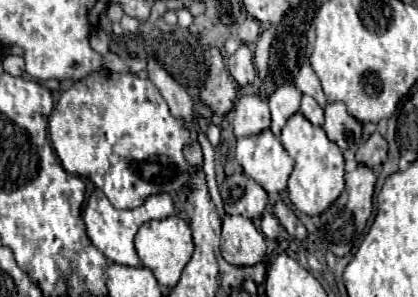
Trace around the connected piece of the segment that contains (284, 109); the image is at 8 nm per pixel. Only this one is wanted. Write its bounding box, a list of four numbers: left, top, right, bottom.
[269,82,301,136]

